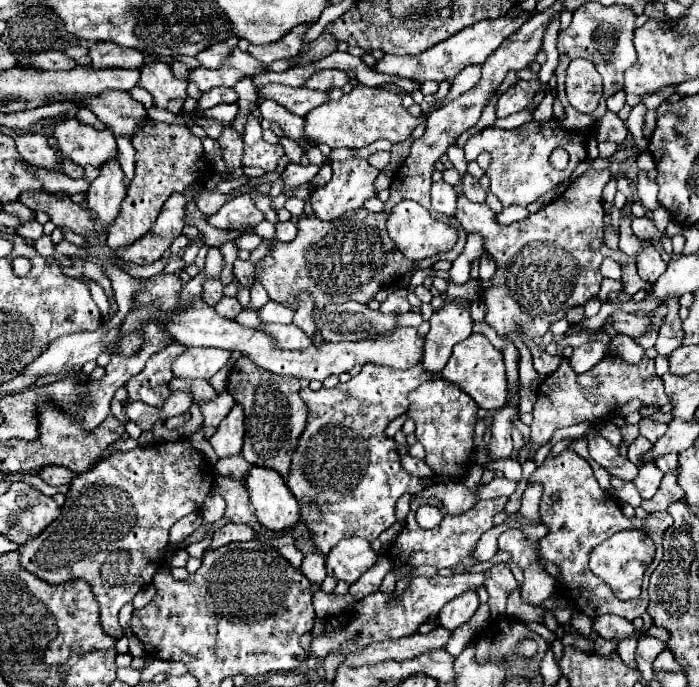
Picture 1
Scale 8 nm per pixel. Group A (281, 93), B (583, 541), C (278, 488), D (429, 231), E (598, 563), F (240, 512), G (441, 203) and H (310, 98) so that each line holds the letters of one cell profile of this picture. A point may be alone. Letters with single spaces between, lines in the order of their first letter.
A H
B
C
D
E
F
G

